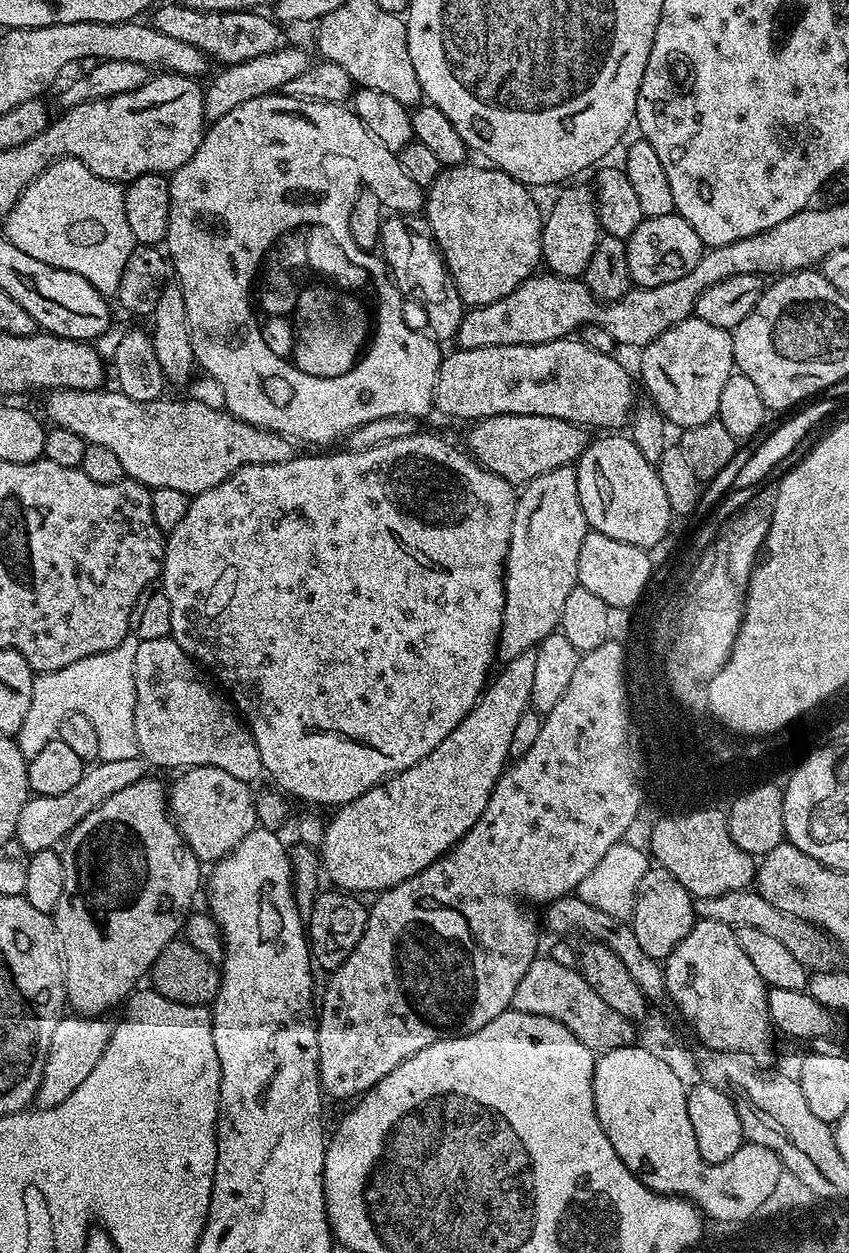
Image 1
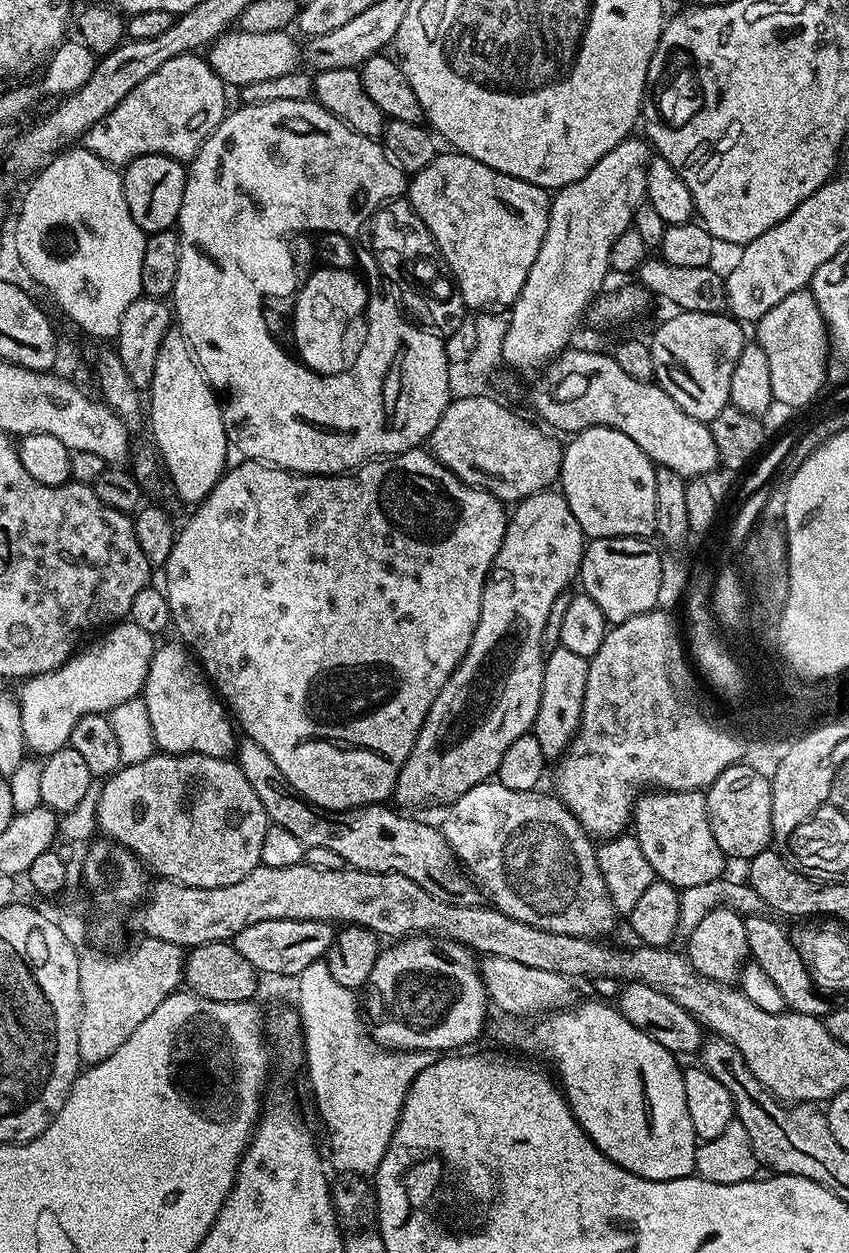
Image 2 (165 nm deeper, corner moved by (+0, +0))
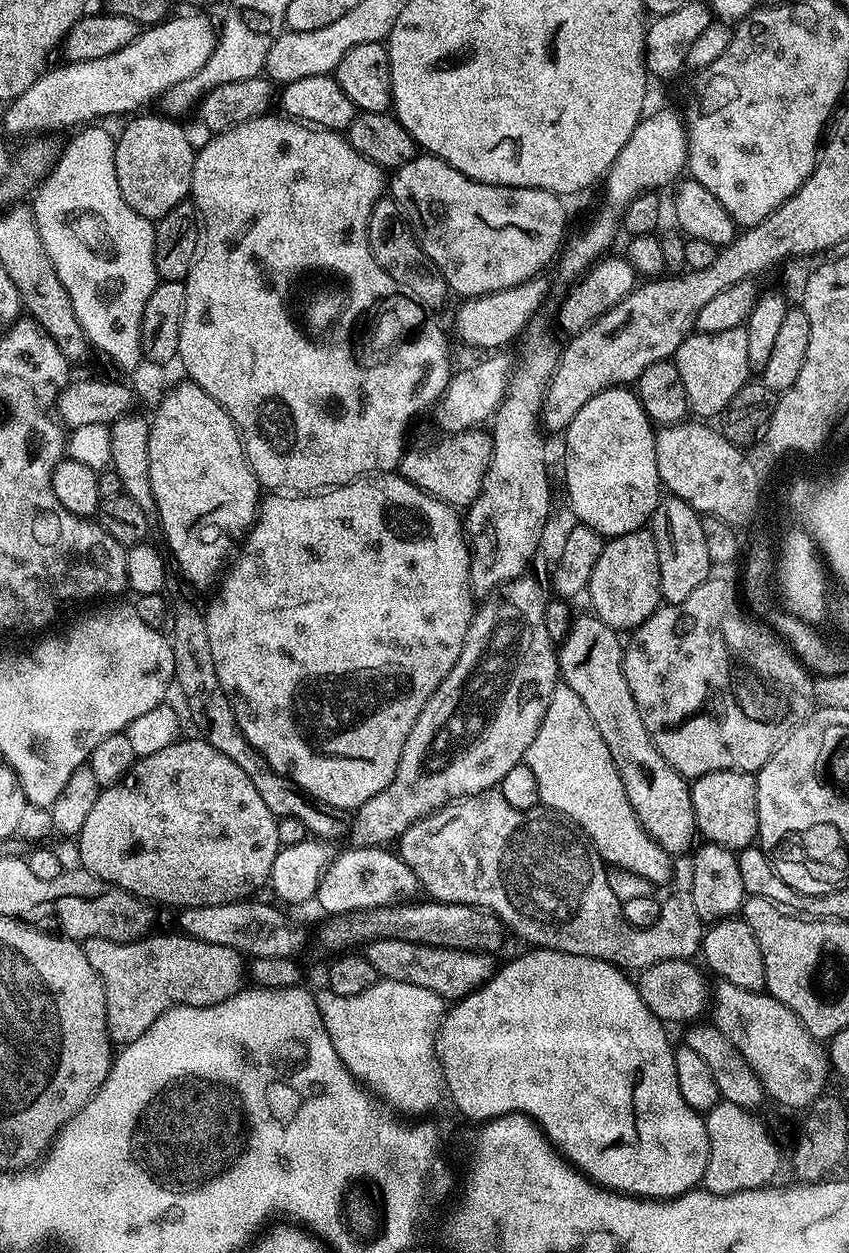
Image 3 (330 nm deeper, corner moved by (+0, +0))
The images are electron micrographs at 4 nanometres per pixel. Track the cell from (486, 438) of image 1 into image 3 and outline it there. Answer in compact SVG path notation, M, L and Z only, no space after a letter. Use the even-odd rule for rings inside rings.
M477 426L464 432L449 432L439 438L441 440L437 444L428 444L425 448L409 447L400 458L399 475L453 508L467 509L478 498L484 475L490 466L491 435L483 427Z

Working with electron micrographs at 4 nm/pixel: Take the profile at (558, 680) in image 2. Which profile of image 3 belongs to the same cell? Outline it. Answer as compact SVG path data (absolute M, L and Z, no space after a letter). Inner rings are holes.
M557 683L554 694L550 694L550 706L546 706L542 726L534 742L530 742L523 763L528 764L530 770L534 770L534 778L538 781L540 804L546 808L553 808L561 816L573 820L580 831L592 841L605 865L628 868L649 880L654 886L671 882L673 857L669 856L666 850L662 850L662 846L658 846L658 842L654 842L647 830L638 822L630 806L630 798L626 798L626 790L614 766L614 758L610 758L610 750L606 750L606 742L602 742L602 734L598 734L598 726L594 726L594 718L590 718L582 698L578 698L578 694L574 694L574 690L568 684Z

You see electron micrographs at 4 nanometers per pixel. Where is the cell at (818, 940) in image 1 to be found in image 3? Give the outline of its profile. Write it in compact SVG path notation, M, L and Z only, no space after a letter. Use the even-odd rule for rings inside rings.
M499 790L466 796L414 822L400 835L398 855L416 875L417 885L425 888L433 901L482 908L496 916L511 935L513 932L521 936L528 946L589 956L621 970L639 970L667 960L691 961L704 942L706 924L698 918L698 910L694 910L691 891L672 892L663 897L654 926L630 926L622 915L620 900L610 890L609 869L579 826L553 808L518 810L502 798Z

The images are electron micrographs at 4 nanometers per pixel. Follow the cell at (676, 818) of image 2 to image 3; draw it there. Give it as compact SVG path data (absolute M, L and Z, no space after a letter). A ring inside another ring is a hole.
M577 615L572 621L572 629L568 637L563 640L558 648L558 672L562 677L563 683L566 683L574 690L574 694L578 694L578 698L582 698L582 702L586 705L586 711L590 714L590 718L594 718L594 726L598 726L598 734L602 734L602 742L606 742L606 750L610 750L610 758L614 758L614 766L618 770L618 774L622 778L622 786L626 790L626 798L630 798L630 806L634 810L634 814L638 818L638 822L650 834L650 838L654 842L658 842L658 846L662 846L662 850L666 850L669 856L679 858L683 852L691 853L693 851L692 843L698 840L696 830L696 819L694 818L694 802L692 801L692 789L689 781L681 776L676 765L666 762L666 758L662 758L662 754L654 746L654 742L650 738L650 734L646 730L646 726L642 722L642 714L638 710L638 706L634 702L634 694L630 694L630 686L626 682L626 674L624 673L624 644L619 640L617 629L606 626L595 615L588 616Z

